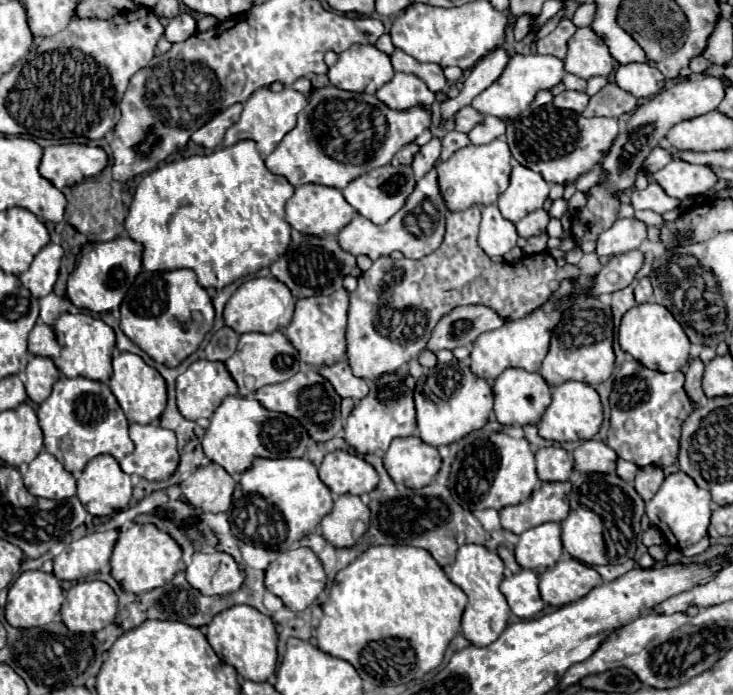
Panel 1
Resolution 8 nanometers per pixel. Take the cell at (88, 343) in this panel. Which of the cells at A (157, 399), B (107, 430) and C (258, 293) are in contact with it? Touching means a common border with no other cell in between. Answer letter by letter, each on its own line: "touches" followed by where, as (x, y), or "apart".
A: touches (112, 369)
B: touches (85, 378)
C: apart

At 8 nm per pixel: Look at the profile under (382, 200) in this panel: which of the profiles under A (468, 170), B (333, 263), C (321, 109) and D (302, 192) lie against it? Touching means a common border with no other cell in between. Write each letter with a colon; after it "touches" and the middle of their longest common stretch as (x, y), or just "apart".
A: apart
B: apart
C: touches (364, 174)
D: touches (347, 201)

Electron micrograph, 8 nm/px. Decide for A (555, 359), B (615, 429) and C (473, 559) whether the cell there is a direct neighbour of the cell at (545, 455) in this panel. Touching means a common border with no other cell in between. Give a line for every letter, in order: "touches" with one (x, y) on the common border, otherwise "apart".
A: apart
B: apart
C: apart

